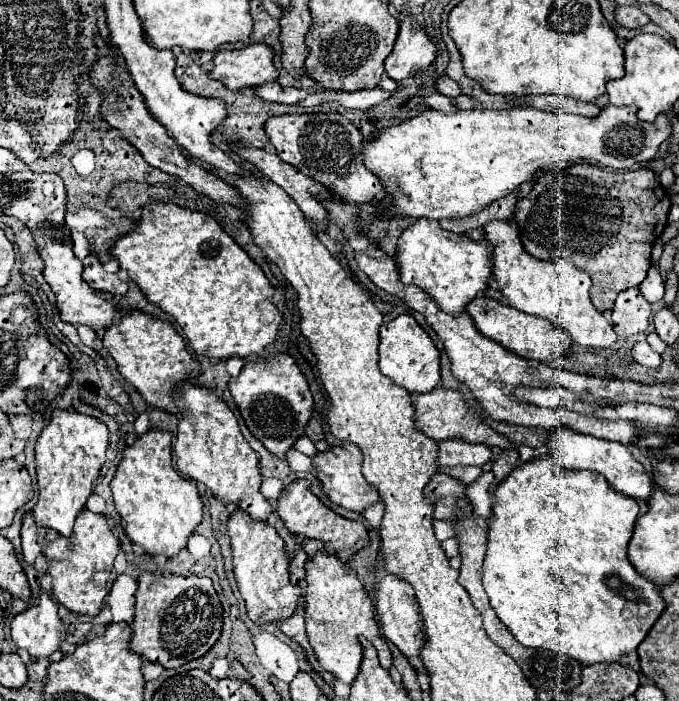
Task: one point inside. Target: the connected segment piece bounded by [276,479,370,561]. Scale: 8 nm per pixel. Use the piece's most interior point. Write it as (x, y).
(303, 513)

